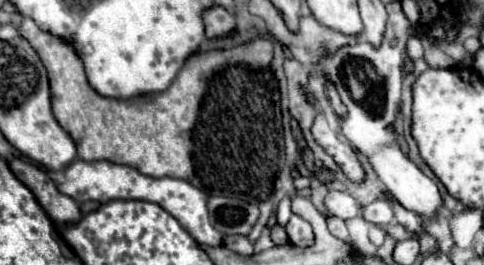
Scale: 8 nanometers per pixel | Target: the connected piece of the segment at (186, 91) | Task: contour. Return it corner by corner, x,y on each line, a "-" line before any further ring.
25,17
19,31
33,45
49,73
53,115
57,117
57,123
73,137
79,159
129,165
149,177
181,177
185,181
189,179
189,183
193,183
207,195
237,197
255,205
269,199
269,195
273,193
273,181
279,173
279,155
283,151
283,125
279,85
269,69
273,59
271,41
257,37
249,45
241,45
231,51
195,53
187,59
169,89
137,97
133,103
97,95
87,83
83,63
77,57
75,49
69,43
43,33
33,19

